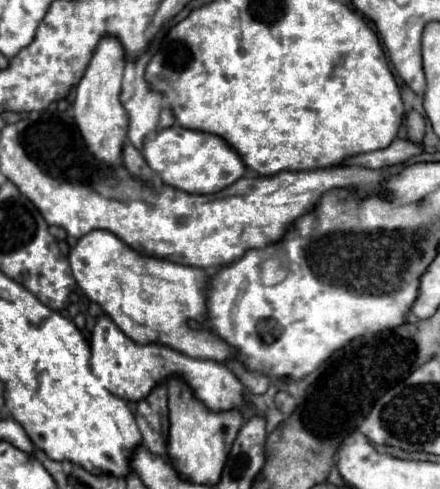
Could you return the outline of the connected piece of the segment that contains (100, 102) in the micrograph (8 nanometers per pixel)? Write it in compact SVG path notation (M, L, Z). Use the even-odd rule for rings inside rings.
M115 37L101 39L83 79L75 89L75 103L73 103L75 123L83 135L89 153L93 153L97 161L105 161L109 167L121 167L121 153L129 125L129 117L119 101L123 67L125 67L125 55L119 41Z

